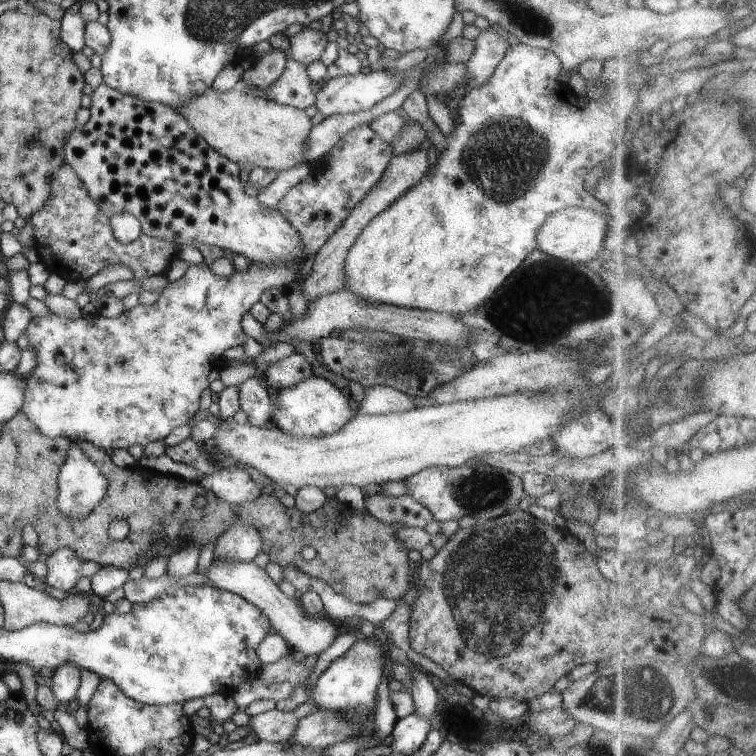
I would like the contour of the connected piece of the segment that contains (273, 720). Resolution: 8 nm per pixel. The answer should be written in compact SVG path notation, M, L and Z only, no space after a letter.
M272 709L250 717L248 728L258 740L266 742L289 742L296 732L298 719L294 712Z

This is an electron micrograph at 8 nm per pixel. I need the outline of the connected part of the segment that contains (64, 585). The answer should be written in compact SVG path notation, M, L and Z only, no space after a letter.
M60 548L56 552L47 555L45 561L47 566L47 576L43 579L45 584L64 590L64 592L73 592L76 582L80 576L80 566L83 561L76 556L74 550L70 548Z

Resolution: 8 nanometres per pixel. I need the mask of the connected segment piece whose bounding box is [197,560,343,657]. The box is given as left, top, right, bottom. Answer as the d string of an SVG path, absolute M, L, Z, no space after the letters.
M213 560L206 572L197 570L197 573L206 578L206 585L236 594L259 608L260 612L271 622L276 634L286 640L289 648L302 652L306 657L312 655L318 657L323 654L343 631L338 622L326 618L326 615L319 618L306 614L299 600L292 600L290 596L286 596L274 580L266 574L266 570L259 567L254 560L252 562L216 562Z

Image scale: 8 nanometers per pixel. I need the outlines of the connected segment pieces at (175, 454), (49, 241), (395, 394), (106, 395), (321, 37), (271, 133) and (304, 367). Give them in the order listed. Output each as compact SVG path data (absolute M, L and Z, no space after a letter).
M191 436L187 437L178 445L166 447L165 454L174 462L192 466L204 475L216 474L218 470L224 470L224 468L240 467L240 464L236 464L230 456L226 456L216 446L215 436L202 443L196 443Z
M68 165L58 168L50 182L48 202L30 217L34 229L33 258L40 260L54 274L66 281L88 280L104 267L124 264L133 272L136 280L145 280L149 276L164 275L168 264L176 257L177 245L159 238L138 236L132 244L120 244L113 235L113 228L106 216L100 214L98 204L88 196L86 186Z
M371 386L365 388L366 394L362 402L356 403L356 412L366 415L400 414L414 410L417 405L414 397L388 386Z
M200 261L198 264L189 264L187 272L182 278L169 281L165 288L159 294L158 300L150 305L137 304L130 310L125 310L120 316L104 318L98 314L84 315L76 320L66 320L52 313L52 316L34 317L34 320L26 328L26 336L29 338L29 347L34 348L36 354L36 368L32 370L25 378L26 396L21 411L32 424L34 428L46 436L46 438L66 438L71 440L72 444L90 442L96 448L102 448L110 454L120 448L130 448L132 445L140 445L145 448L152 442L164 440L176 426L188 424L198 412L198 403L202 392L210 386L212 377L223 364L223 356L226 350L234 347L243 347L246 335L240 326L242 316L246 314L250 307L259 301L260 294L273 288L286 289L288 284L296 281L298 278L298 266L258 266L250 263L250 268L244 272L235 272L230 278L218 278L212 274L210 267Z
M303 27L298 34L290 38L290 58L308 66L319 60L328 44L328 37L321 30Z
M210 85L202 96L190 96L190 100L176 108L176 112L184 116L208 147L236 162L242 170L250 172L260 167L281 172L306 162L306 140L314 126L303 110L261 96L255 97L240 88L216 92Z
M295 353L275 364L270 363L263 375L267 386L272 386L272 390L277 393L282 388L308 380L313 373L312 365L306 357L301 353Z

